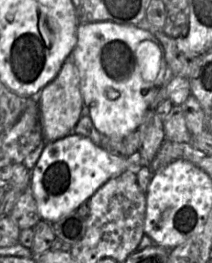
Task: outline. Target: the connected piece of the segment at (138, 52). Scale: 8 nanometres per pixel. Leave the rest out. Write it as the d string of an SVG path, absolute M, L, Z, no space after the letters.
M112 21L79 23L77 43L71 53L78 72L81 94L96 129L107 136L126 137L136 130L164 83L167 62L162 44L148 30L137 25L124 25Z

